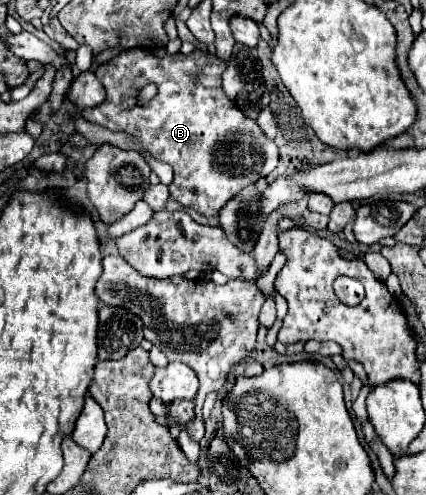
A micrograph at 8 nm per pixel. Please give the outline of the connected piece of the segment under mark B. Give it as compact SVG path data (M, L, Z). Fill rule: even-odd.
M142 49L124 51L96 69L96 77L106 89L106 99L96 107L84 109L82 117L138 139L148 153L174 169L172 199L204 217L216 217L228 199L242 187L270 175L278 163L276 143L268 141L258 123L244 117L224 95L220 79L224 69L226 63L222 59L198 49L190 55L174 53L162 59ZM146 83L156 83L158 95L138 105L138 91ZM242 155L246 155L246 165L236 165L234 161L244 159Z

